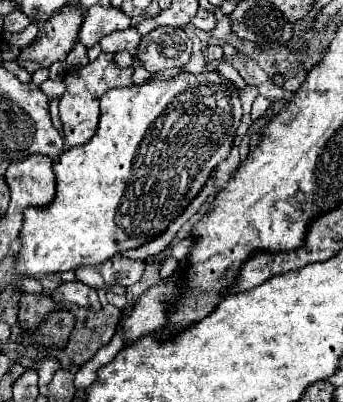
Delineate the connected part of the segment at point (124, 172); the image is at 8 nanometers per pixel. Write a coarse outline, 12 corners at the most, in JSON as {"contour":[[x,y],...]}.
{"contour":[[217,72],[113,88],[27,208],[17,270],[167,230],[241,124]]}

